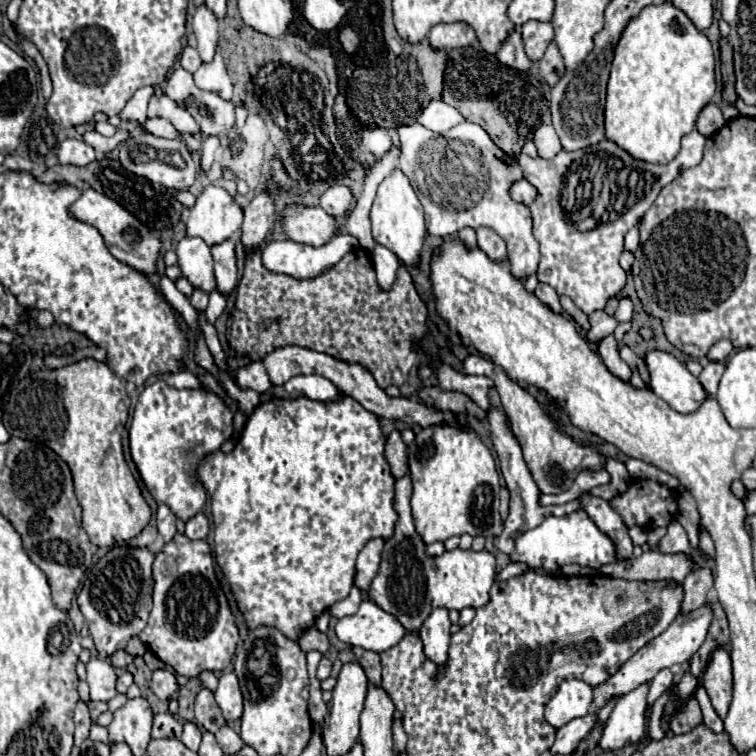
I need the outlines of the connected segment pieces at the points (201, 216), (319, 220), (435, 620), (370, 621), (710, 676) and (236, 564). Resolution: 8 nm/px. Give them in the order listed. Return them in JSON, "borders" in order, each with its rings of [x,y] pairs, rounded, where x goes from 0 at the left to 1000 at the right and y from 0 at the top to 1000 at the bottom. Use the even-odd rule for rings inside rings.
{"borders":[[[[276,243],[253,275],[247,312],[263,312],[276,325],[306,315],[321,294],[321,272],[292,246]]],[[[388,272],[374,280],[374,304],[385,317],[422,328],[425,323],[433,323],[440,312],[446,312],[448,296],[422,272]]],[[[578,804],[570,810],[570,815],[560,823],[554,841],[560,847],[560,862],[565,873],[578,878],[581,889],[589,886],[591,881],[591,862],[594,862],[594,849],[597,849],[597,836],[594,836],[594,815],[591,804]]],[[[480,794],[470,812],[448,817],[443,825],[443,839],[462,854],[478,854],[483,860],[504,865],[520,857],[536,841],[536,833],[496,796]]],[[[948,857],[927,894],[927,905],[935,913],[946,942],[959,950],[967,918],[970,918],[970,897],[967,897],[967,870],[959,857]]],[[[462,524],[438,534],[414,532],[409,526],[393,526],[393,529],[358,526],[335,542],[335,548],[329,550],[324,561],[319,582],[313,585],[308,598],[295,601],[290,595],[269,608],[269,614],[261,622],[261,630],[279,656],[279,677],[282,677],[282,690],[284,690],[284,738],[311,783],[313,799],[319,810],[324,812],[329,831],[337,831],[345,825],[364,828],[377,841],[393,847],[398,831],[411,828],[427,807],[433,807],[438,799],[443,799],[446,794],[454,794],[462,786],[467,775],[467,765],[470,765],[470,741],[472,741],[475,728],[483,722],[488,712],[496,712],[496,709],[515,712],[520,706],[520,693],[525,688],[525,677],[520,672],[522,632],[509,608],[507,590],[509,590],[509,579],[501,566],[501,553]]]]}

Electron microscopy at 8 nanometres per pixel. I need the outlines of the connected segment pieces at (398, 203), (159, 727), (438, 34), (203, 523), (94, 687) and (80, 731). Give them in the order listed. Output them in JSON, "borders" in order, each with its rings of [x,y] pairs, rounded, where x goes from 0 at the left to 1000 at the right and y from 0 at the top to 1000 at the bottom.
{"borders":[[[[522,222],[517,228],[517,233],[501,243],[499,259],[496,259],[496,267],[491,275],[491,296],[493,296],[493,315],[504,325],[515,328],[536,349],[544,349],[544,352],[552,349],[554,331],[557,331],[560,315],[565,310],[562,294],[560,294],[560,275],[557,275],[557,267],[546,251],[541,235],[528,222]]],[[[208,944],[202,952],[200,976],[237,976],[242,968],[242,955],[229,944]]],[[[599,29],[599,32],[578,32],[567,42],[567,58],[581,66],[599,66],[604,61],[620,61],[628,53],[628,42],[623,34]]],[[[271,677],[258,680],[258,683],[247,690],[247,698],[245,698],[245,709],[247,709],[247,712],[253,712],[253,714],[274,712],[274,704],[276,704],[276,688],[274,688]]],[[[120,868],[120,873],[112,878],[115,881],[115,905],[120,910],[120,926],[147,926],[152,915],[152,886],[144,876]]],[[[110,926],[102,929],[99,937],[99,984],[104,987],[115,974],[118,974],[118,963],[120,963],[120,950],[115,942],[115,931]]]]}

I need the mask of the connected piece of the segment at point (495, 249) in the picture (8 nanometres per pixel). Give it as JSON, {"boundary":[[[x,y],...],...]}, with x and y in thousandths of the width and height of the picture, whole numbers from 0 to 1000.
{"boundary":[[[631,302],[631,325],[649,341],[649,344],[668,344],[671,341],[671,331],[668,331],[668,320],[663,317],[663,312],[657,312],[657,307],[652,307],[652,302]]]}

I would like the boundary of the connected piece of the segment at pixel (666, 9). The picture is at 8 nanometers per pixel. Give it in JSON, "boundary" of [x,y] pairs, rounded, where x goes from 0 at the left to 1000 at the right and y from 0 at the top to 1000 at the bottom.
{"boundary":[[[888,3],[872,8],[856,8],[827,34],[819,58],[813,61],[813,77],[808,85],[808,101],[803,111],[800,136],[800,179],[816,193],[829,198],[837,209],[882,217],[898,201],[898,188],[919,169],[922,151],[940,135],[946,122],[946,75],[935,48],[919,37],[909,19],[893,11]]]}

